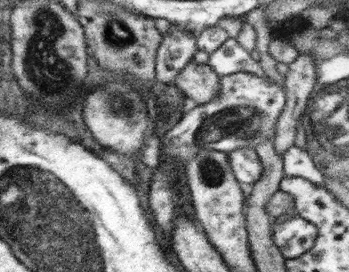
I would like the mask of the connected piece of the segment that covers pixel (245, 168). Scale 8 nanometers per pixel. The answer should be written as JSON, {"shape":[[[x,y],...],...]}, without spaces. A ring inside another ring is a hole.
{"shape":[[[241,147],[227,153],[235,178],[248,190],[253,188],[253,184],[264,173],[264,166],[256,151],[249,147]]]}

